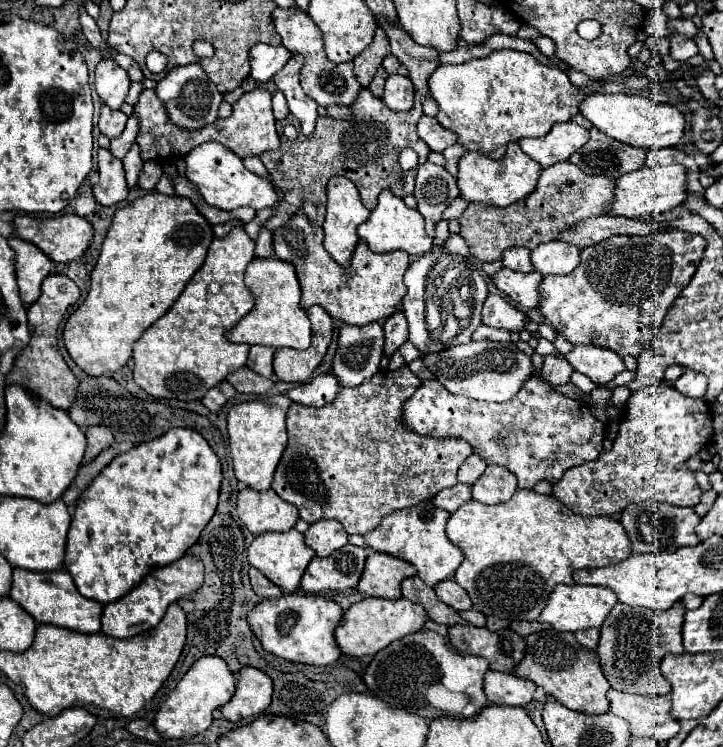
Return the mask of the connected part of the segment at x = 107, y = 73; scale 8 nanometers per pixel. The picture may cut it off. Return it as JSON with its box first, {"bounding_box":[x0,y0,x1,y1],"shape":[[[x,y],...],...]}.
{"bounding_box":[96,60,130,110],"shape":[[[100,60],[96,66],[96,92],[102,102],[112,110],[120,108],[128,88],[130,80],[126,70],[122,70],[114,60]]]}

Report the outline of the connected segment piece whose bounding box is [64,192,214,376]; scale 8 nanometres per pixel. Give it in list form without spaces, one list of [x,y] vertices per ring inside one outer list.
[[[148,192],[134,200],[130,206],[120,208],[114,214],[112,226],[100,250],[100,258],[90,276],[92,286],[86,300],[70,314],[64,326],[64,344],[70,358],[90,376],[102,376],[118,372],[132,358],[136,340],[172,308],[180,298],[188,280],[200,270],[208,254],[208,246],[214,240],[210,222],[194,208],[194,204],[180,196],[166,196],[160,192]]]

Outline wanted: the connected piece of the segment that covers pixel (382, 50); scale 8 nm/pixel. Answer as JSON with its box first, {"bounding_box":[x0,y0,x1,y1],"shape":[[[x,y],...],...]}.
{"bounding_box":[354,26,390,88],"shape":[[[378,26],[370,46],[364,52],[360,52],[358,58],[354,60],[354,74],[360,80],[360,86],[364,86],[364,88],[370,86],[370,82],[386,54],[390,54],[390,44],[386,40],[386,32]]]}

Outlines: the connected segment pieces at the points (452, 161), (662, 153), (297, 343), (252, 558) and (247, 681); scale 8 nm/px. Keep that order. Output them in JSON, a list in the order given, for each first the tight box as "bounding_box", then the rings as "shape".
[{"bounding_box":[442,144,464,176],"shape":[[[454,144],[450,148],[446,148],[442,154],[446,158],[446,170],[452,174],[452,176],[458,176],[458,160],[464,156],[464,148],[460,144]]]},{"bounding_box":[646,148,704,194],"shape":[[[658,148],[658,150],[650,150],[648,152],[646,166],[662,168],[662,166],[670,166],[670,164],[682,164],[682,166],[686,166],[690,170],[690,194],[692,192],[702,192],[704,194],[704,188],[698,182],[700,168],[696,166],[692,156],[688,156],[686,152],[682,152],[678,148]]]},{"bounding_box":[228,258,312,350],"shape":[[[254,258],[246,268],[246,286],[252,290],[256,304],[254,308],[232,328],[228,334],[230,342],[262,344],[272,348],[296,348],[306,350],[312,338],[312,324],[306,316],[306,310],[300,306],[300,282],[296,268],[286,262],[272,258]]]},{"bounding_box":[248,528,314,592],"shape":[[[296,528],[288,532],[266,532],[254,538],[254,542],[248,548],[248,562],[258,568],[270,582],[280,586],[286,592],[294,592],[300,584],[300,578],[314,558],[314,550],[310,550],[304,542],[304,534],[300,534]]]},{"bounding_box":[220,668,272,722],"shape":[[[242,668],[236,692],[220,712],[226,720],[238,722],[242,718],[260,714],[268,708],[272,698],[272,680],[258,668]]]}]

